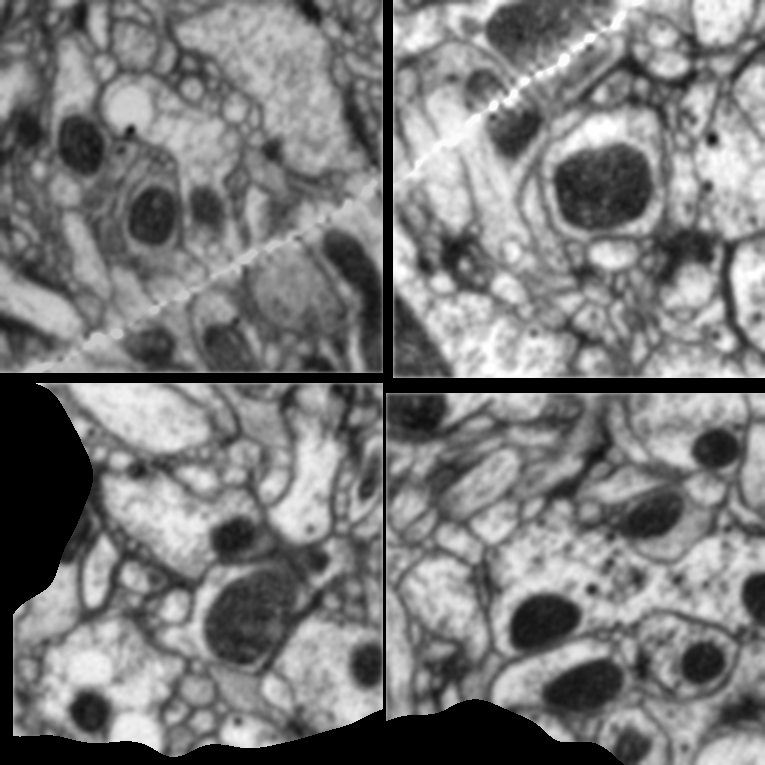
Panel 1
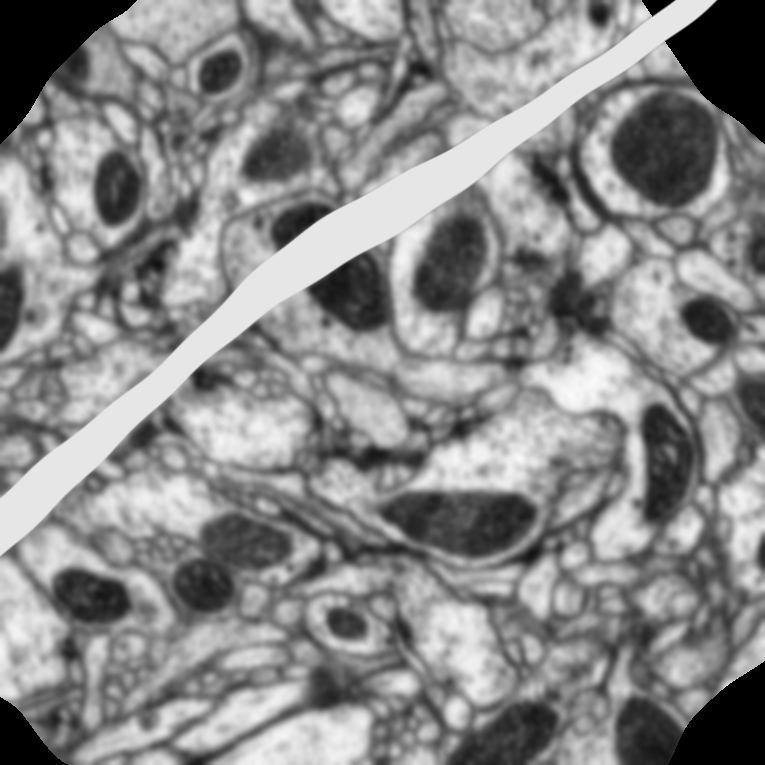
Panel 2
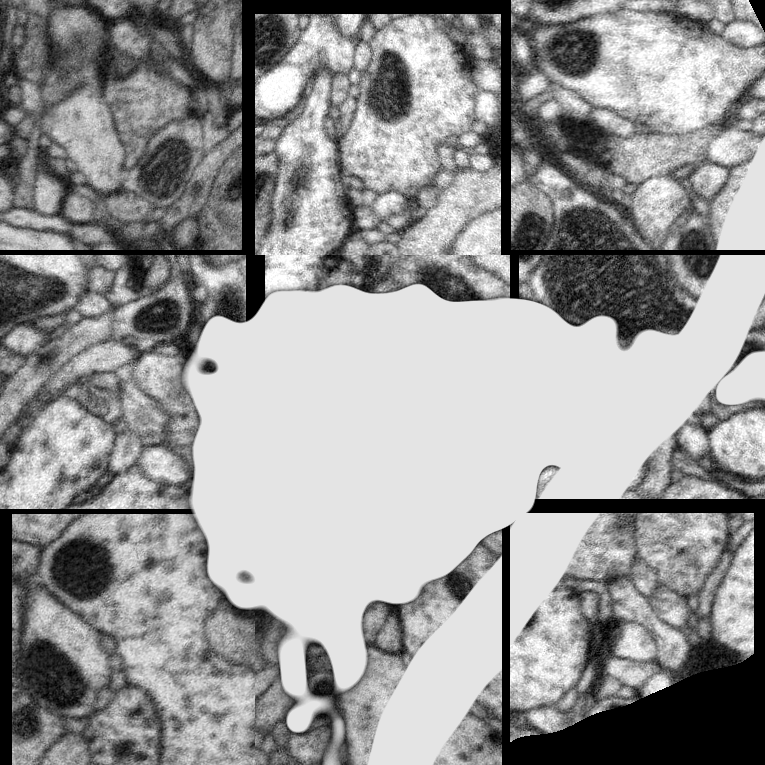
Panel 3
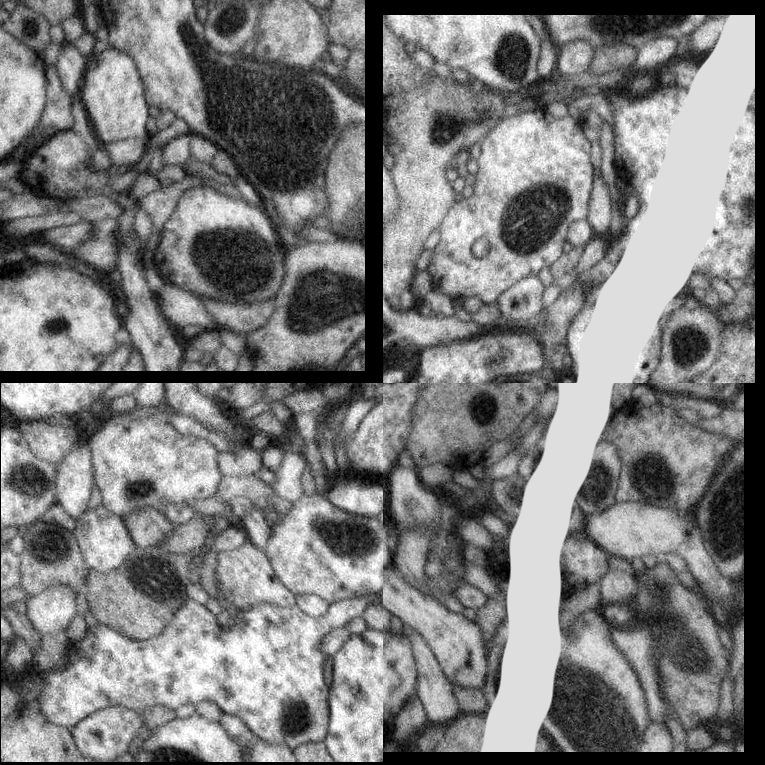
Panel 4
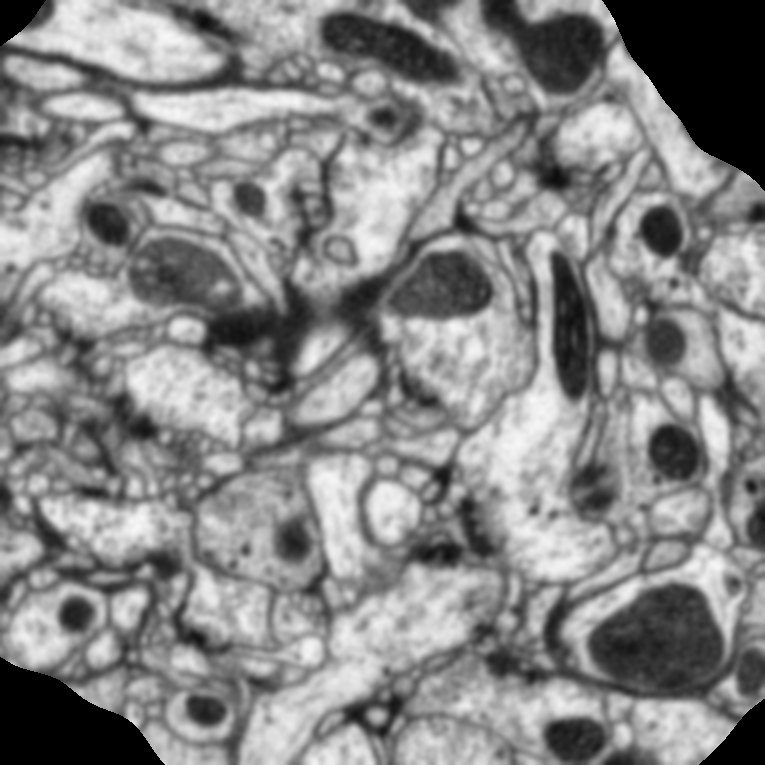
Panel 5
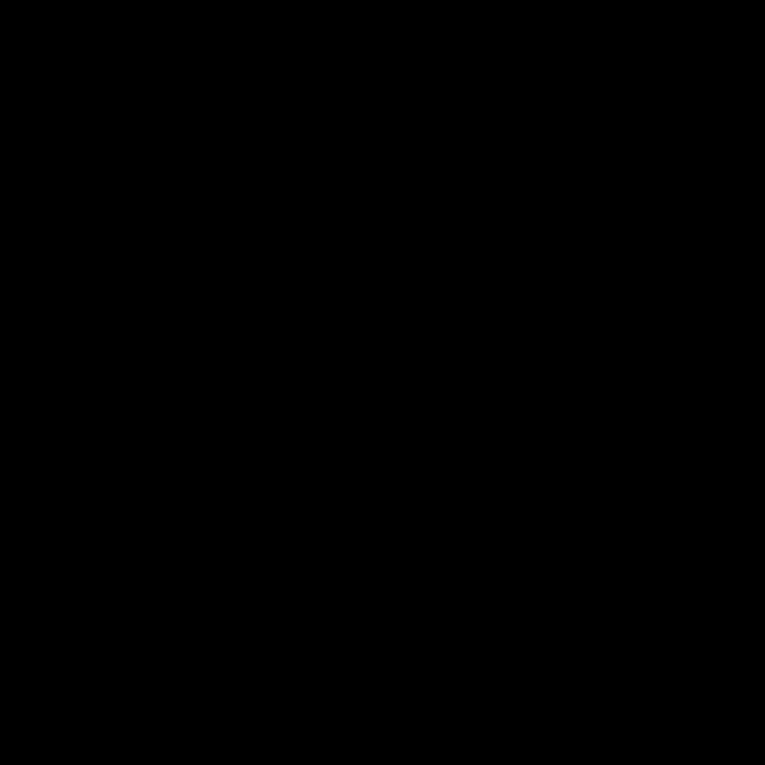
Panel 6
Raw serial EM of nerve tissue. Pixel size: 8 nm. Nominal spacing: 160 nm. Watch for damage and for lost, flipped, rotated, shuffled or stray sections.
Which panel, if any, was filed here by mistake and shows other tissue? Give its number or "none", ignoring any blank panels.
none

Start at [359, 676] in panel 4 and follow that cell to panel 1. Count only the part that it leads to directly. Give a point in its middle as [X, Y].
[440, 592]

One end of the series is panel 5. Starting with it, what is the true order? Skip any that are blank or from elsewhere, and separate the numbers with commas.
5, 2, 1, 3, 4

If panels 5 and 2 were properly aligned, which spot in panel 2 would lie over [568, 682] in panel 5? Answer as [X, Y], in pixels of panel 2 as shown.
[603, 102]

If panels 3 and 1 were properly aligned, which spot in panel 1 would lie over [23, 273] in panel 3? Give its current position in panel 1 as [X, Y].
[275, 560]

